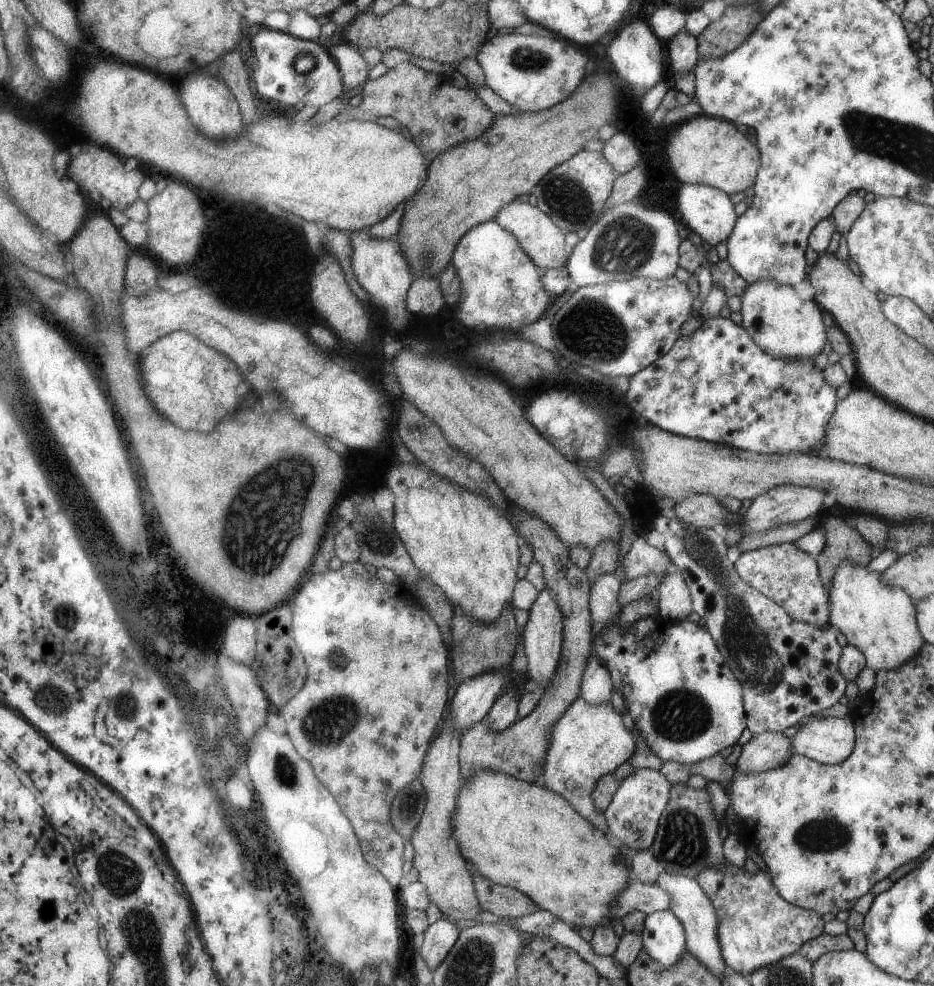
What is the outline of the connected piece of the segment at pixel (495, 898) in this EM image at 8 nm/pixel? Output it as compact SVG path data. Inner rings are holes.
M473 874L476 898L482 911L504 919L523 917L540 911L539 904L518 889L493 883L480 874Z

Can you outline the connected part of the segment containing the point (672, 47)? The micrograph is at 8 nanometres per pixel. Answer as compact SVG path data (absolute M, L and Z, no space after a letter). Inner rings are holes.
M686 28L674 34L668 43L668 56L670 56L672 76L693 71L698 60L702 59L698 52L697 32Z

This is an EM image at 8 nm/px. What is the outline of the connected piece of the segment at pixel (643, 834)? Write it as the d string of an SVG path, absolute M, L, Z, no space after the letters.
M637 768L631 775L620 783L620 788L614 793L612 802L604 810L607 816L608 826L611 828L609 836L617 843L628 846L632 852L638 850L648 850L655 840L660 817L662 816L666 804L670 798L671 781L663 774L662 771L654 769Z

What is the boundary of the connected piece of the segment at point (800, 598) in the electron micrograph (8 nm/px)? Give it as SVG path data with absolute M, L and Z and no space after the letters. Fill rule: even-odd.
M795 542L770 544L744 552L735 568L744 582L775 599L796 622L824 628L830 626L830 594L820 574L818 558L801 551Z

